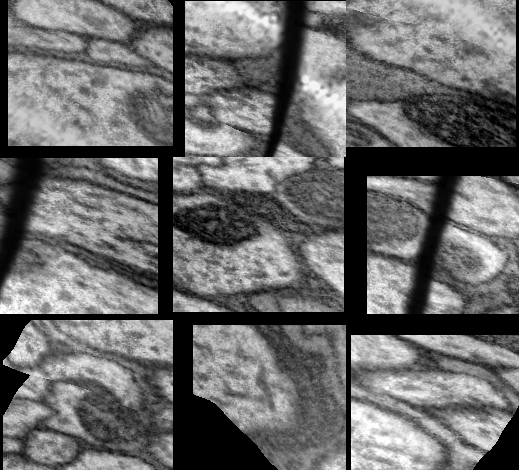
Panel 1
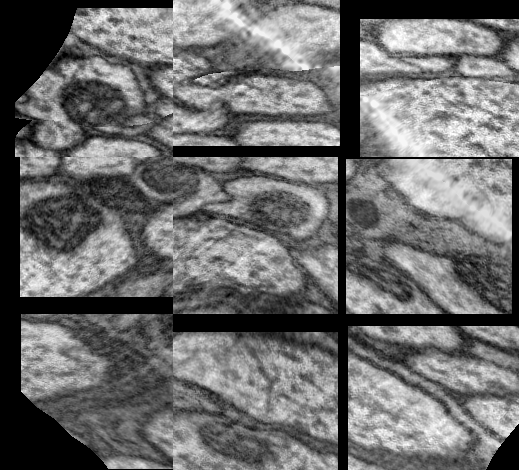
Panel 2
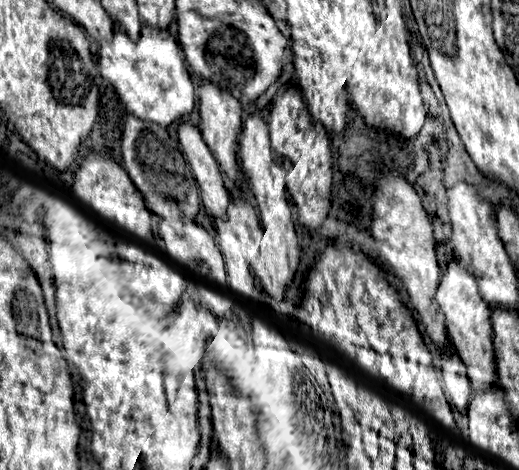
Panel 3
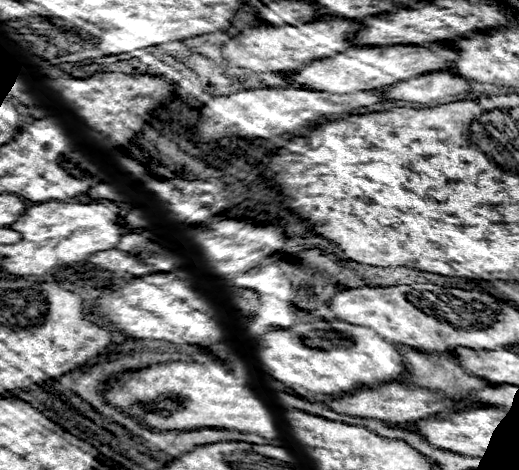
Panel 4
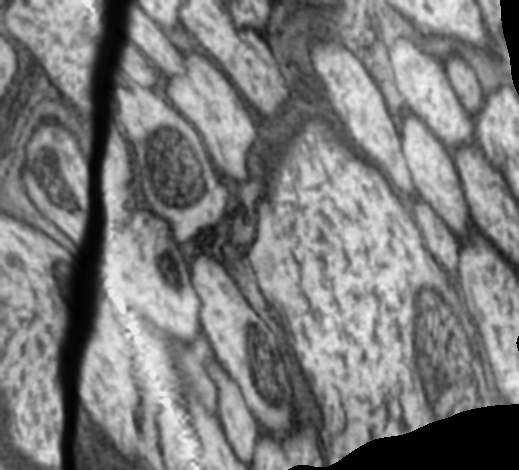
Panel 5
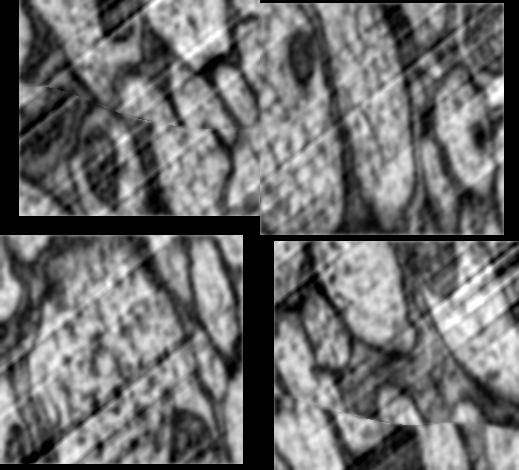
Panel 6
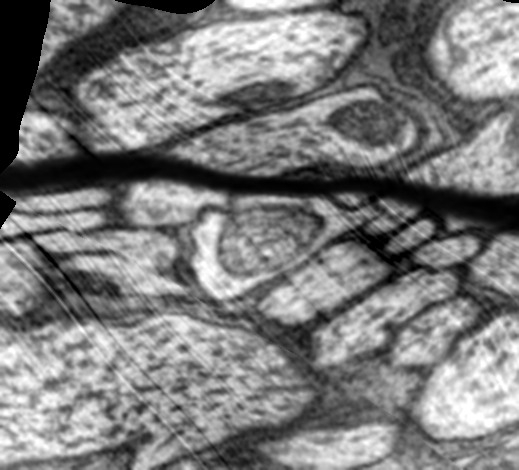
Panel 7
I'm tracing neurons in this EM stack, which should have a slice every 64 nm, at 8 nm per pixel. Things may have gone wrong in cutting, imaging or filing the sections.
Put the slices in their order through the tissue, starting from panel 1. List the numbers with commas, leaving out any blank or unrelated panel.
1, 2, 3, 4, 5, 6, 7

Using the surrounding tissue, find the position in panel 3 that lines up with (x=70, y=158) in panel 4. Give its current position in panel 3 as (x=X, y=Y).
(x=236, y=46)

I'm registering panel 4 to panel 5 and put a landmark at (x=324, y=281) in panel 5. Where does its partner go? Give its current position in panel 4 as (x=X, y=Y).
(x=409, y=217)

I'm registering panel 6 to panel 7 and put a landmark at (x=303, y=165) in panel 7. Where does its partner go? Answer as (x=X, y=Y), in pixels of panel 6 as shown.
(x=384, y=13)

